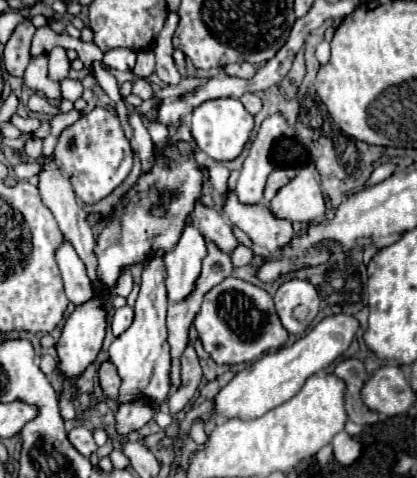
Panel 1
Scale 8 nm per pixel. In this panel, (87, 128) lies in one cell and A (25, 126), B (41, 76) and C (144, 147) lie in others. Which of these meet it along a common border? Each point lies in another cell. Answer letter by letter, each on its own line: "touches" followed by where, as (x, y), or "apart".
A: apart
B: apart
C: touches (132, 146)

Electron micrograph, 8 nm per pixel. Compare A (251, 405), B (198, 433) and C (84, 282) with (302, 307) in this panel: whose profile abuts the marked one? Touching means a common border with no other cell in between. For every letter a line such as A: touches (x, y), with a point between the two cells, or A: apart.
A: touches (310, 327)
B: apart
C: apart

